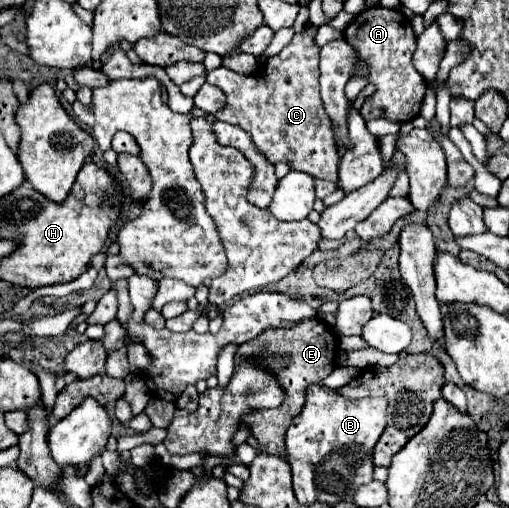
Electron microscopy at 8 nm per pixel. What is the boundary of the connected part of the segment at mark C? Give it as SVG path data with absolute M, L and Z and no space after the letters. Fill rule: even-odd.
M307 27L305 31L293 35L291 43L275 57L269 57L265 67L257 71L255 75L239 75L225 67L219 67L207 75L209 83L219 87L225 93L225 107L215 113L219 121L231 123L241 127L251 135L253 145L259 149L259 153L265 155L265 159L271 165L287 163L295 171L309 173L315 179L327 179L337 181L337 165L339 165L339 153L333 145L333 129L329 125L329 117L325 117L325 109L321 109L321 97L319 97L319 47L315 45L317 27Z

